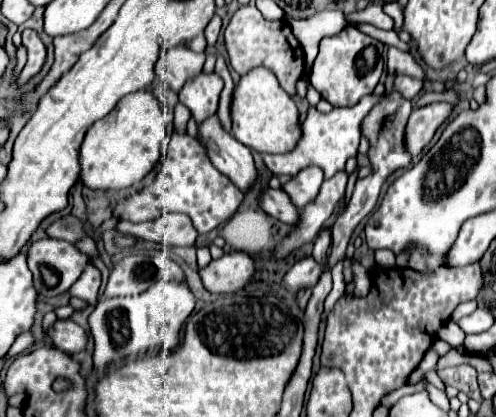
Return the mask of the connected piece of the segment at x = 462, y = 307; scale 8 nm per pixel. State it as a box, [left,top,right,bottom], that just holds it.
[452,301,478,321]

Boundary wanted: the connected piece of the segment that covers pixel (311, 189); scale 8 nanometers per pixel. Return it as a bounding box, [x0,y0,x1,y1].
[282,167,324,209]

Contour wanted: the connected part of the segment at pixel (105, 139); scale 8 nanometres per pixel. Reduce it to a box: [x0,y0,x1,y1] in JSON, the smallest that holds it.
[82,91,168,189]

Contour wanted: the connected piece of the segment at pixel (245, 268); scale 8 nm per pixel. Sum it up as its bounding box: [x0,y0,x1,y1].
[198,251,256,295]

